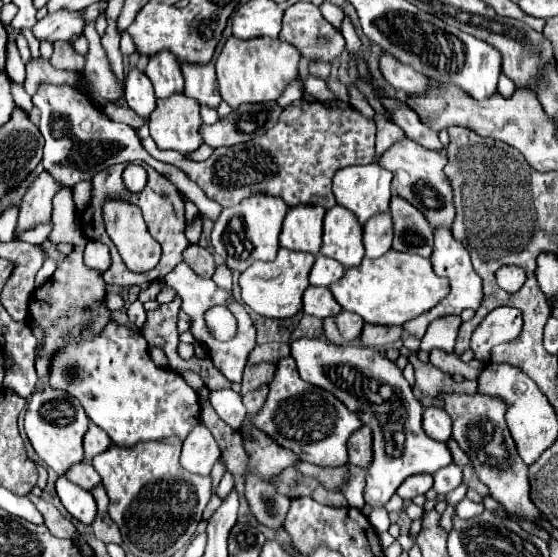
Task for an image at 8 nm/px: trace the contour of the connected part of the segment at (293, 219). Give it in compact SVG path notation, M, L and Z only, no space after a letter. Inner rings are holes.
M294 206L288 214L280 232L280 246L298 252L318 254L322 244L322 218L324 208L318 206Z

